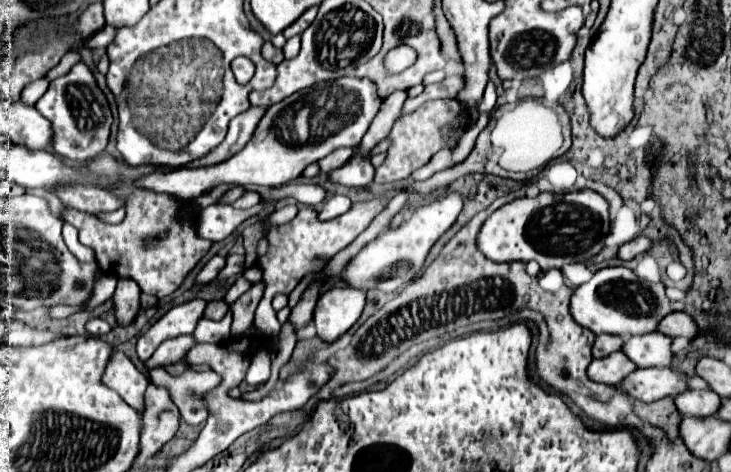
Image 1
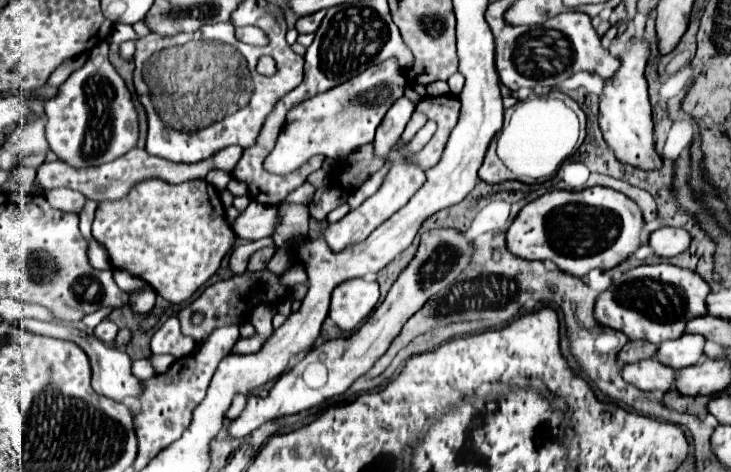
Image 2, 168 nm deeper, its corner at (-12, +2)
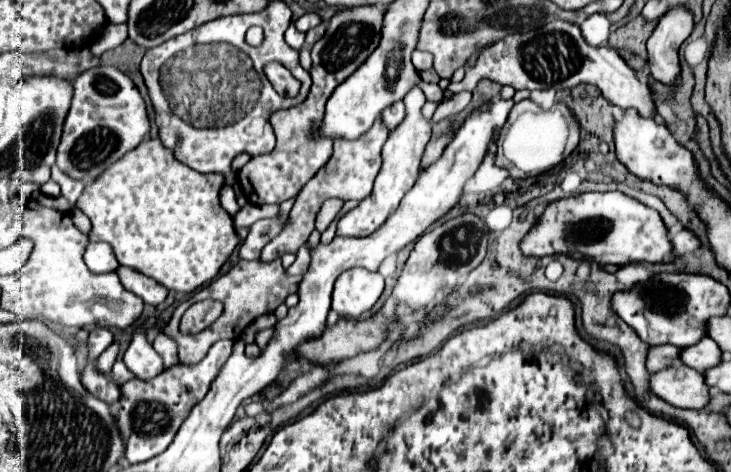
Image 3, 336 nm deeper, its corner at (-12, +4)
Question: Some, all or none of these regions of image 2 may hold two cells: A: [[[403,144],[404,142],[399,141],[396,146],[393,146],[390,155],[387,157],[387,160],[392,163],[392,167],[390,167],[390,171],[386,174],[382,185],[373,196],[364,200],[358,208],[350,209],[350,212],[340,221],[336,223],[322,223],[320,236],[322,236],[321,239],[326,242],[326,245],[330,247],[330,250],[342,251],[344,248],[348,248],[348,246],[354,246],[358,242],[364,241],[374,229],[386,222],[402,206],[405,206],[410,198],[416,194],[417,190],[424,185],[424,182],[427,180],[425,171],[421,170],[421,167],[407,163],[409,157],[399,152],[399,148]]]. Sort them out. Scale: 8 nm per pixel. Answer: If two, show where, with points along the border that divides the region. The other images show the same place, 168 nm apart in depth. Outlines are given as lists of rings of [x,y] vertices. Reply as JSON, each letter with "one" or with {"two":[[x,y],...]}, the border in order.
{"A":"one"}

